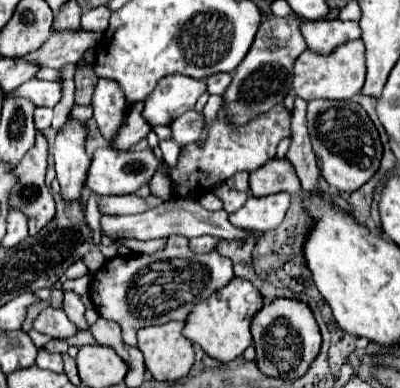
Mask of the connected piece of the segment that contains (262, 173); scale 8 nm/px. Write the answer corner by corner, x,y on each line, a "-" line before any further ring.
272,159
250,175
250,193
256,197
286,191
290,195
300,191
300,179
286,159

